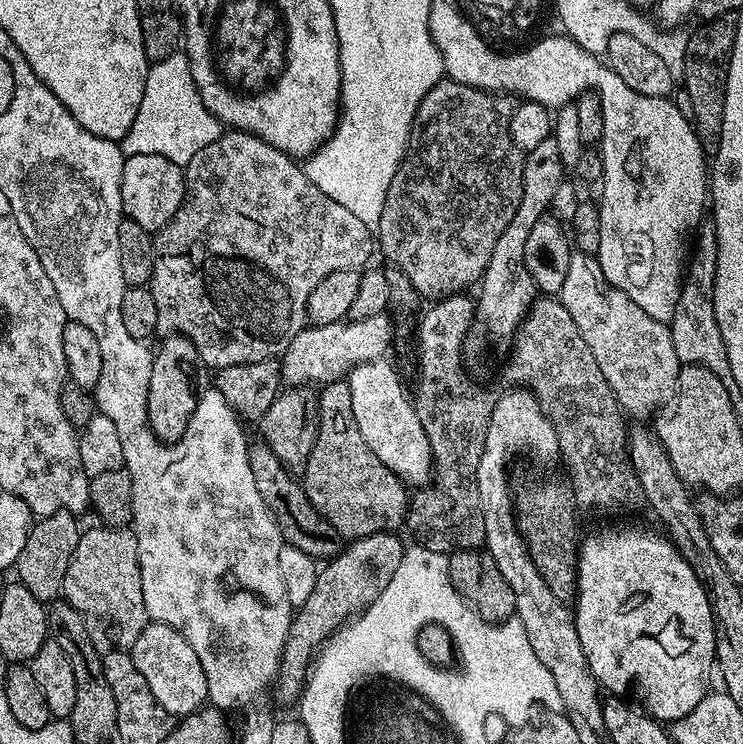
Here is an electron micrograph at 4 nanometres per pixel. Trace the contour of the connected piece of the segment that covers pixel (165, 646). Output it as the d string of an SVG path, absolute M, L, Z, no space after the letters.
M151 621L132 644L130 651L134 666L141 671L154 698L174 718L183 718L197 711L207 701L208 687L201 660L176 628Z

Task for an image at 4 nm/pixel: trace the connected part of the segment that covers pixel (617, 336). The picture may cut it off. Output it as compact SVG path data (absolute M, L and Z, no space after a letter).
M573 251L558 298L570 310L570 318L574 318L578 330L582 330L586 346L590 346L598 361L598 370L602 370L621 409L629 417L651 417L659 404L667 405L675 397L682 365L678 354L674 354L671 327L663 320L650 318L622 290L612 287L602 275L602 266L595 255Z

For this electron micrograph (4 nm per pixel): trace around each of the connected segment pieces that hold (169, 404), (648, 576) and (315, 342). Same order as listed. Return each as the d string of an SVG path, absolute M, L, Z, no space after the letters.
M168 334L163 337L160 349L155 349L150 370L148 391L148 424L157 440L165 446L172 446L175 440L189 435L192 415L202 395L206 366L190 338Z
M600 528L597 532L590 533L585 540L583 537L579 541L576 558L577 593L574 601L574 619L578 630L578 642L582 642L582 654L586 654L590 672L594 674L596 683L601 689L613 697L620 698L625 695L623 692L628 692L632 688L633 694L641 700L639 703L647 715L657 722L671 722L690 714L690 710L694 710L694 706L698 706L698 702L702 702L702 698L710 691L708 679L714 676L716 664L716 626L712 623L712 607L708 596L704 593L704 587L698 582L694 570L690 570L686 558L682 558L682 554L667 535L657 532L647 532L644 528Z
M389 313L371 315L364 320L305 326L281 355L281 381L289 387L305 387L345 379L357 365L381 359L394 341L395 321Z

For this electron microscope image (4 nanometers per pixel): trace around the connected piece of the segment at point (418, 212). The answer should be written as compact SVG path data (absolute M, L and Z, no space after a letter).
M450 79L435 81L425 91L423 100L417 107L412 129L408 135L408 148L404 151L402 162L390 182L390 190L386 190L386 202L382 206L382 218L374 226L375 235L378 237L378 248L384 251L385 261L388 264L398 266L410 282L420 293L421 297L436 296L432 298L448 298L451 292L460 292L463 288L479 285L480 277L484 275L486 266L490 262L490 254L494 254L494 245L498 243L498 238L502 238L502 233L506 231L506 226L510 226L510 218L518 210L518 202L522 198L522 167L500 168L500 164L494 157L499 154L500 148L504 152L513 151L514 145L511 136L508 135L508 123L512 118L513 101L507 95L483 92L481 88L466 86L462 82L454 82Z

